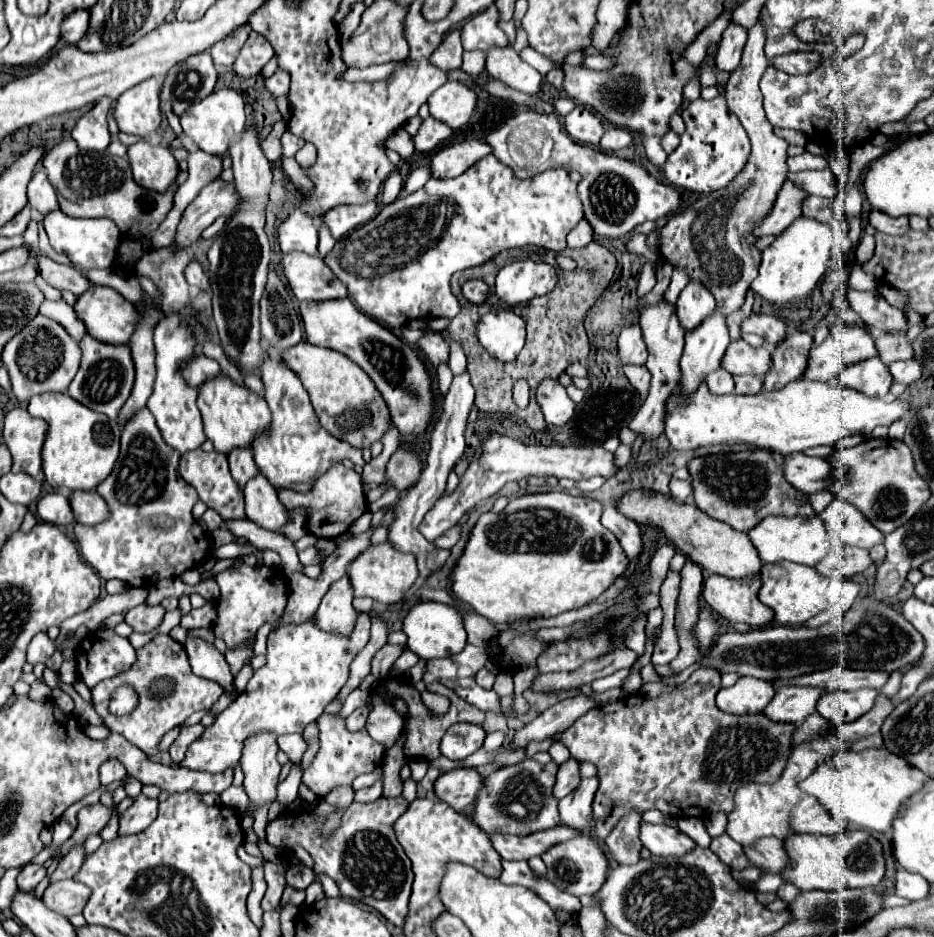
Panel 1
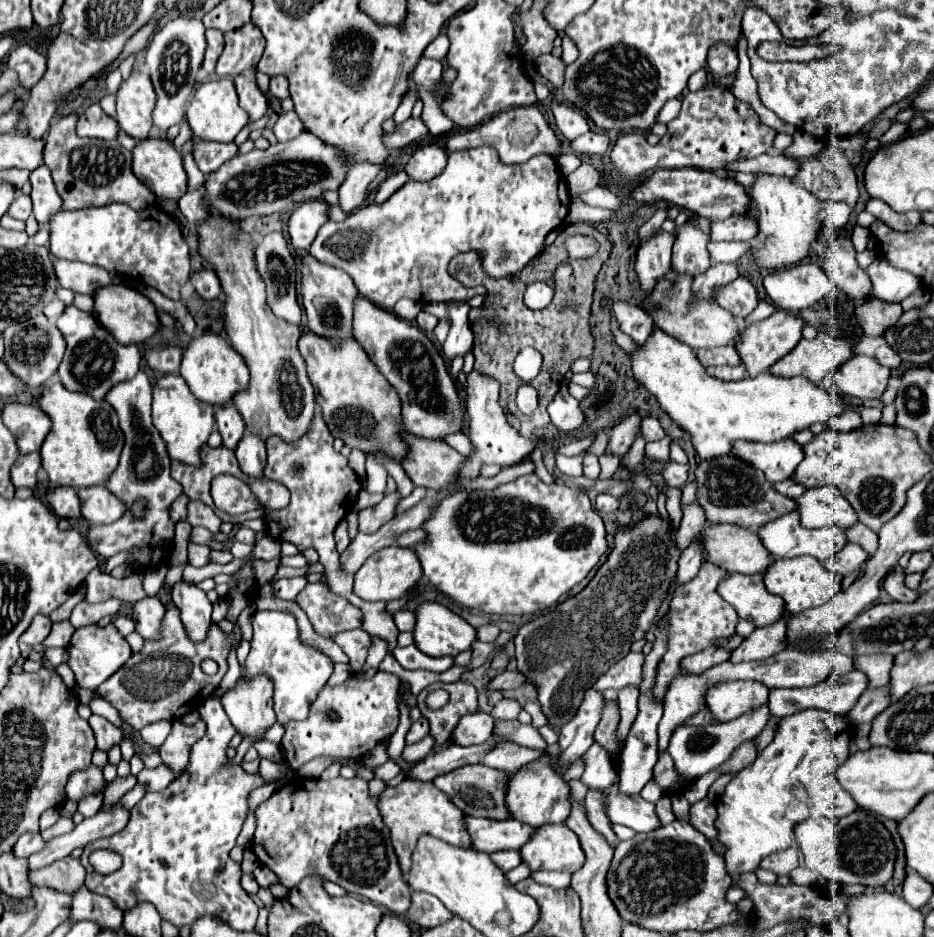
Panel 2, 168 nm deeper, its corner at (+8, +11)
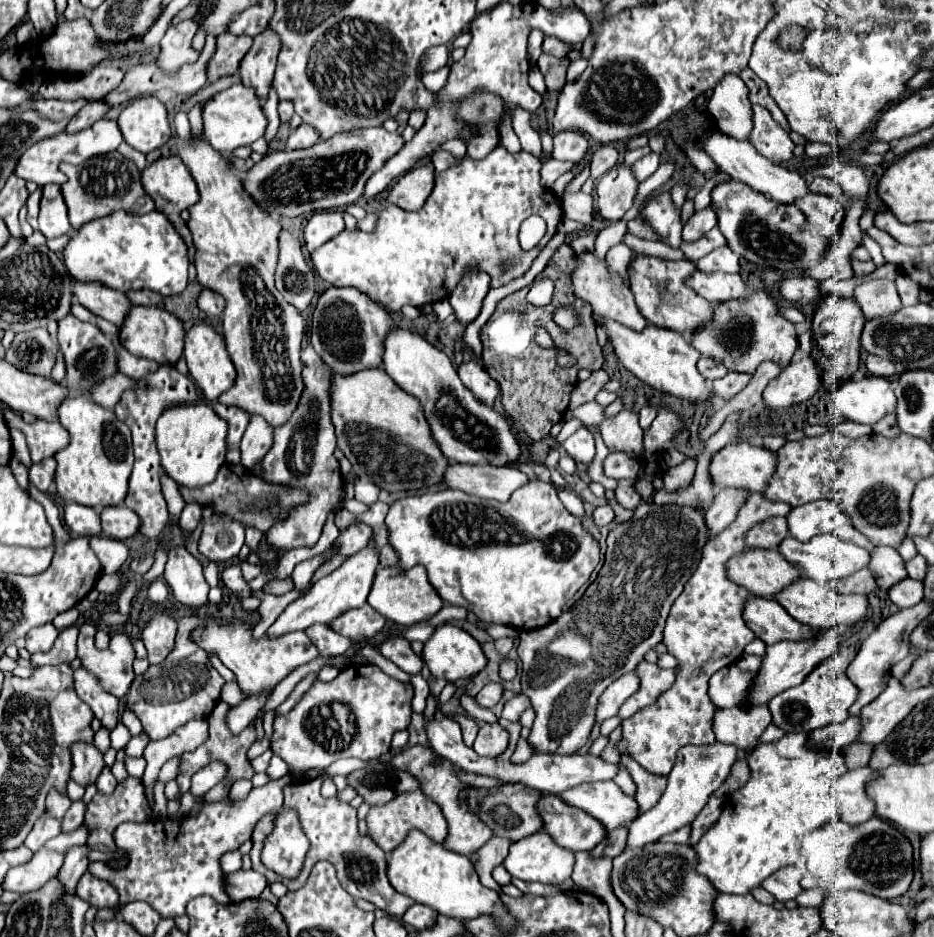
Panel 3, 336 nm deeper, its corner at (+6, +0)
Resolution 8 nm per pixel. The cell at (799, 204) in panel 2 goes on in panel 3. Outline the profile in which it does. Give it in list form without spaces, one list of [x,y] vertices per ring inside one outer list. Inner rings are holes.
[[[720,131],[710,133],[704,141],[702,141],[706,153],[712,157],[712,161],[724,171],[728,173],[732,179],[742,181],[746,185],[750,185],[752,189],[758,189],[770,197],[774,197],[774,201],[782,201],[782,203],[794,203],[794,199],[802,197],[802,193],[808,193],[806,189],[806,181],[798,175],[798,173],[788,173],[786,169],[782,169],[780,165],[774,165],[772,161],[768,161],[766,157],[758,155],[754,145],[746,143],[746,141],[736,141],[734,137],[728,137]]]

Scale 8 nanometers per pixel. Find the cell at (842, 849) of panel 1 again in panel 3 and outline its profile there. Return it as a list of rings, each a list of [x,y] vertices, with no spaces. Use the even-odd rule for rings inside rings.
[[[872,817],[860,825],[846,825],[840,819],[828,821],[808,833],[802,841],[806,867],[812,875],[826,879],[836,889],[860,889],[882,899],[896,899],[910,889],[914,879],[912,845],[894,825]]]

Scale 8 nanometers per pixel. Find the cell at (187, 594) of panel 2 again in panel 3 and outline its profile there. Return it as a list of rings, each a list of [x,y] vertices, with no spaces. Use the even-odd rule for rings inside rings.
[[[172,545],[168,549],[164,581],[178,603],[188,607],[200,607],[208,603],[210,587],[202,575],[202,565],[192,553],[188,553],[184,545]]]

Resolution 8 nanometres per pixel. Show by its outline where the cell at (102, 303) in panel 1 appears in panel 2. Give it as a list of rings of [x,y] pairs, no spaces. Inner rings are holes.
[[[108,284],[94,292],[94,316],[98,316],[98,322],[120,342],[120,344],[136,344],[150,338],[160,322],[156,316],[154,304],[142,296],[138,290],[122,286],[122,284]]]

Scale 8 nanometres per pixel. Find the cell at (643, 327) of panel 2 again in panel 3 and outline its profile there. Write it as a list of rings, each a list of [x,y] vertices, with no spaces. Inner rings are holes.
[[[582,251],[576,255],[576,267],[572,271],[572,291],[578,299],[586,301],[592,305],[592,311],[610,319],[616,319],[618,323],[630,327],[630,329],[644,329],[646,327],[646,319],[642,315],[638,315],[634,297],[628,289],[628,285],[624,283],[624,279],[620,275],[612,275],[608,271],[606,259],[598,259],[592,251]]]

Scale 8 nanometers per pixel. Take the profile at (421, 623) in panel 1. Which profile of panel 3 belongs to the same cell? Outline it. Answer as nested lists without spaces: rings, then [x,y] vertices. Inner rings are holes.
[[[450,623],[446,625],[440,625],[434,635],[424,643],[424,653],[422,653],[422,659],[424,663],[428,665],[430,673],[436,677],[436,679],[444,679],[444,681],[456,681],[456,679],[470,679],[474,675],[478,675],[488,659],[480,647],[480,643],[470,635],[466,633],[464,629],[460,627],[454,627]]]

